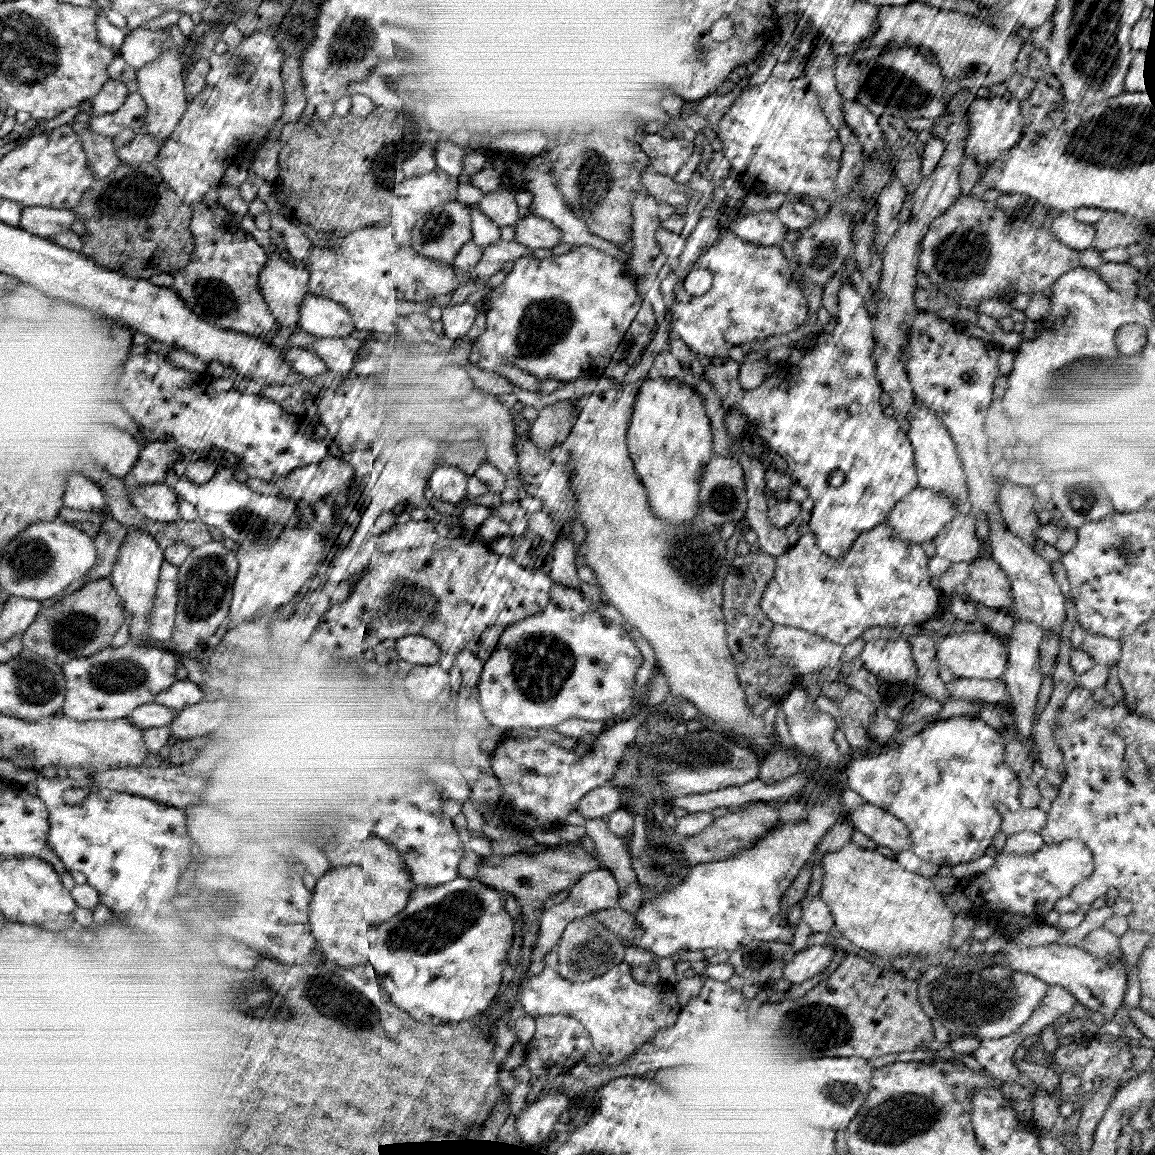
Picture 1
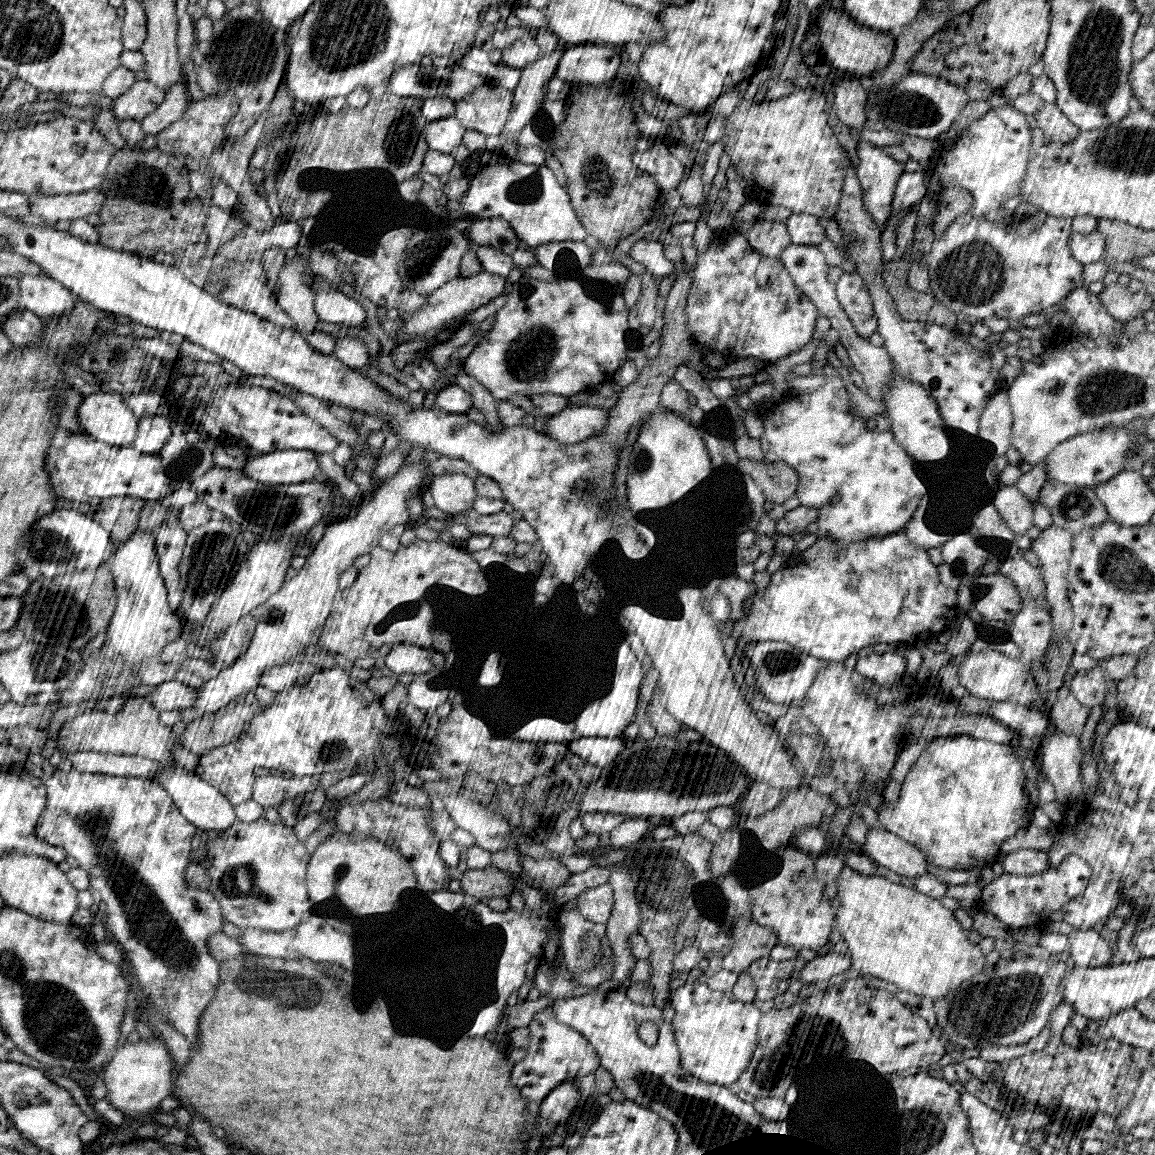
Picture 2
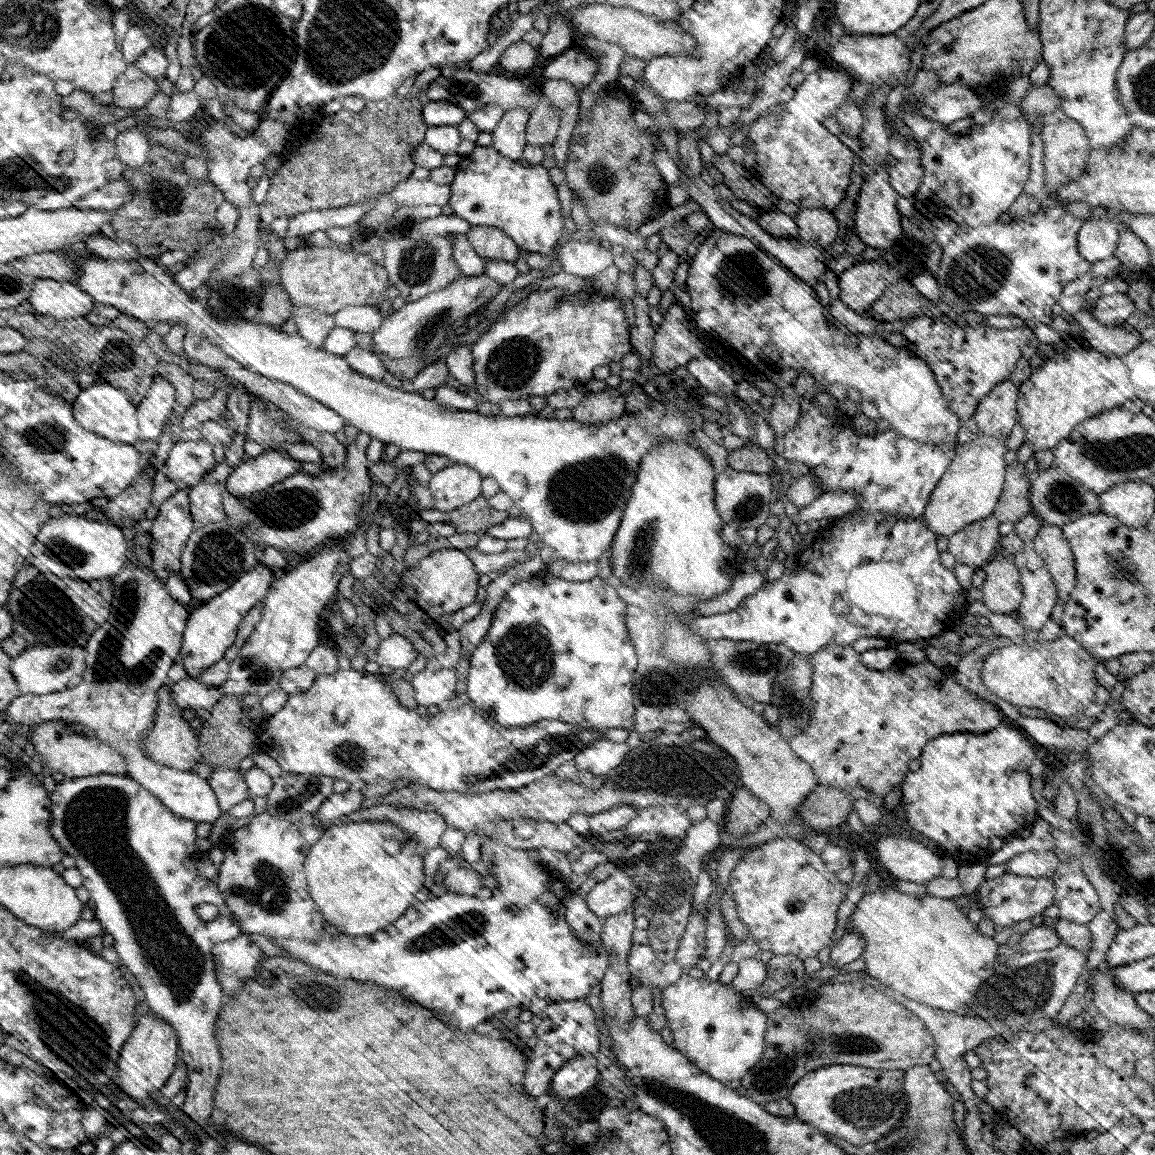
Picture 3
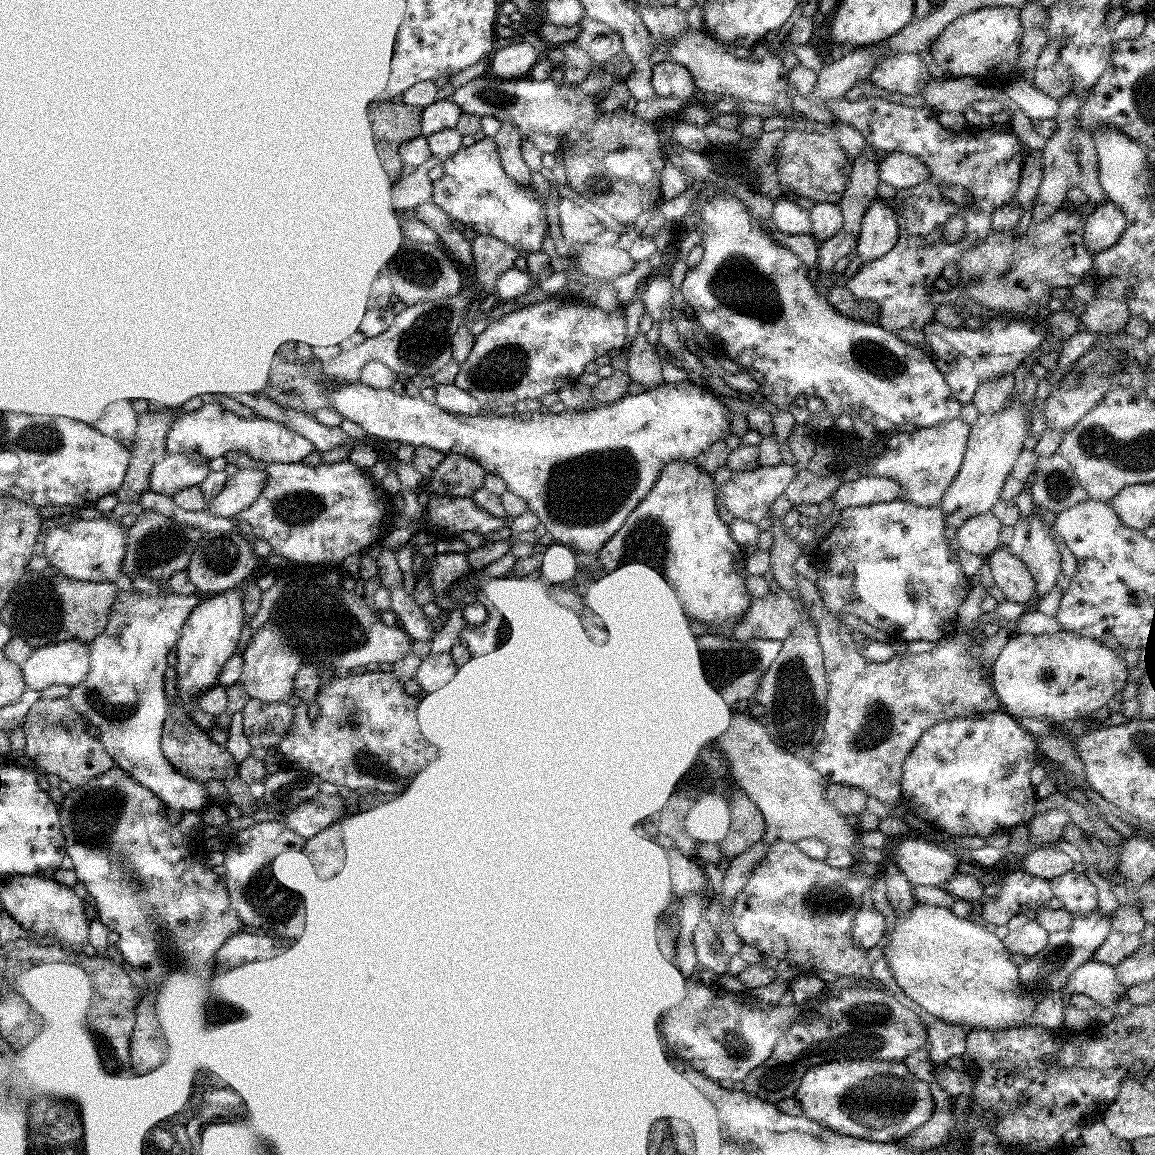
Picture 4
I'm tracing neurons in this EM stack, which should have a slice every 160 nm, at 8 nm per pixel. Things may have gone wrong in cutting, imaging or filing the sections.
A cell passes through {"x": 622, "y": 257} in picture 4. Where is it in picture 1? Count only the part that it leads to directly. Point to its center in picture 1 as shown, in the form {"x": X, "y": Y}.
{"x": 535, "y": 232}

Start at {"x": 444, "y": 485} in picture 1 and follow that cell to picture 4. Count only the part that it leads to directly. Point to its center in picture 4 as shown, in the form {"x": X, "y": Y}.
{"x": 459, "y": 477}

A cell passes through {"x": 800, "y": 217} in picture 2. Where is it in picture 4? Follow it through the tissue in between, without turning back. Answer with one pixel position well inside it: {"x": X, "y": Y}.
{"x": 827, "y": 219}

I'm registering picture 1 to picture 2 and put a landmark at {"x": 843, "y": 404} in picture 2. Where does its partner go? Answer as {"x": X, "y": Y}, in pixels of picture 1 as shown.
{"x": 843, "y": 386}

